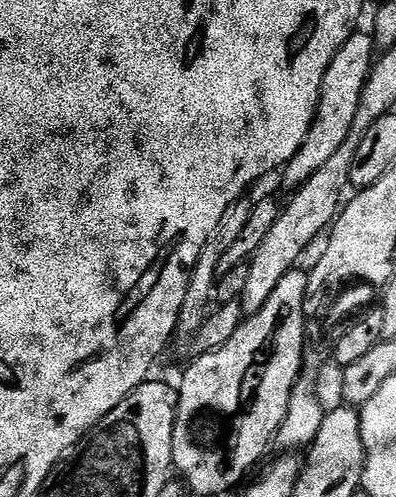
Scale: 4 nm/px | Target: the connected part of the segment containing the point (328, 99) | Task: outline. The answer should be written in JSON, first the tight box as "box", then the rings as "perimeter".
{"box":[284,31,376,186],"perimeter":[[[355,31],[346,39],[344,46],[340,46],[324,74],[318,112],[308,130],[308,138],[304,138],[304,146],[300,146],[298,153],[284,169],[288,183],[294,184],[293,186],[305,184],[324,167],[328,158],[332,158],[332,154],[336,154],[336,150],[340,150],[340,146],[344,146],[344,142],[350,136],[352,122],[356,122],[356,110],[360,106],[362,91],[375,63],[376,45],[369,31]]]}

